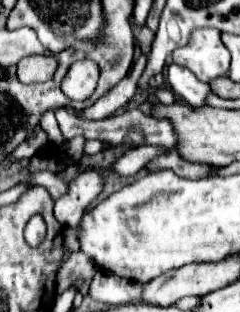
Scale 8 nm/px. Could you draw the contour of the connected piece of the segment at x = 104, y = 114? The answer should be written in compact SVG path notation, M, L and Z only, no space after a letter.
M136 52L136 54L138 54L138 60L136 60L132 72L128 74L128 78L124 78L118 86L114 86L108 94L104 94L94 106L82 110L82 116L80 116L80 118L84 118L84 120L100 120L100 118L108 118L108 116L116 114L122 106L128 104L128 100L130 100L130 98L134 96L134 92L136 92L138 78L142 76L142 70L144 70L144 68L142 68L144 58L142 58L140 52Z

